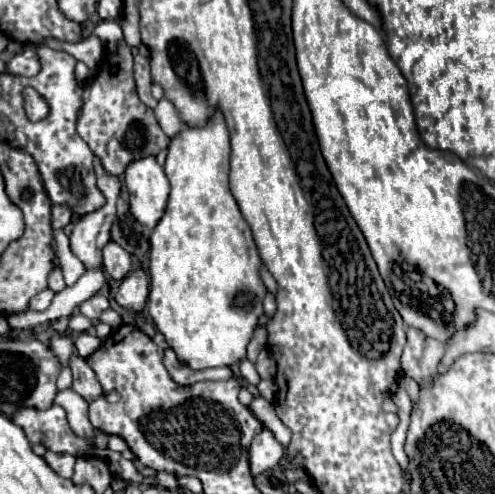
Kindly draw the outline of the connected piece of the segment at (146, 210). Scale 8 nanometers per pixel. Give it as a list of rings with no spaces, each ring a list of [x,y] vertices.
[[[144,156],[128,164],[124,174],[128,188],[130,210],[138,222],[154,228],[164,214],[168,202],[168,178],[164,168],[156,162],[156,156]]]

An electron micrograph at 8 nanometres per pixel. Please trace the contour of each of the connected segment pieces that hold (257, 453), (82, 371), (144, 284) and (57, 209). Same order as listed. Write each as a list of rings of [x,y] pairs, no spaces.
[[[264,428],[258,436],[254,436],[248,456],[250,456],[250,472],[252,472],[252,476],[258,476],[260,472],[274,468],[282,460],[284,448],[272,436],[272,432]]]
[[[72,354],[70,356],[70,368],[72,368],[72,374],[74,374],[74,384],[72,388],[88,402],[96,400],[100,396],[100,384],[96,382],[94,378],[94,372],[92,368],[88,366],[88,362],[78,356],[78,354]]]
[[[138,266],[134,272],[130,272],[118,292],[116,292],[116,302],[124,308],[130,308],[134,312],[142,312],[146,300],[148,300],[148,288],[150,288],[150,276],[148,272],[142,270],[142,266]]]
[[[52,206],[52,228],[60,230],[72,222],[72,212],[68,206]]]

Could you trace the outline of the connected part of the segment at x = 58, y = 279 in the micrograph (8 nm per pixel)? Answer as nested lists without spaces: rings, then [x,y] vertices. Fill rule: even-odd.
[[[54,256],[52,264],[54,264],[54,268],[52,268],[50,276],[48,276],[48,286],[54,292],[60,292],[60,290],[66,288],[66,284],[64,284],[64,276],[62,276],[62,268],[60,268],[60,262],[58,262],[58,256]]]

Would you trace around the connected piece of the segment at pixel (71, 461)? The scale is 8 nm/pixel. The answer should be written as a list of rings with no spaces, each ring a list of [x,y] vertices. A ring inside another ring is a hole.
[[[46,452],[44,454],[44,460],[48,462],[48,466],[56,472],[56,474],[60,474],[60,476],[64,476],[64,478],[70,478],[72,476],[72,472],[74,472],[74,464],[76,464],[76,458],[72,456],[72,454],[58,454],[58,452]]]

